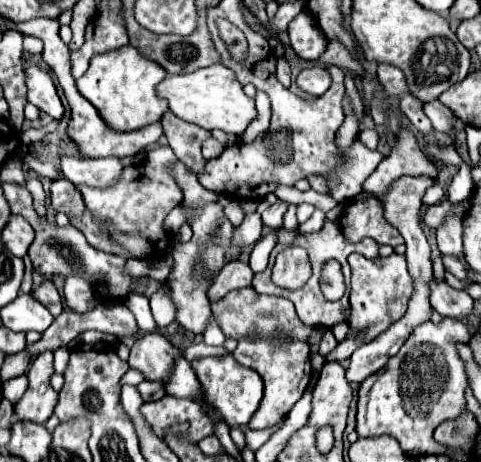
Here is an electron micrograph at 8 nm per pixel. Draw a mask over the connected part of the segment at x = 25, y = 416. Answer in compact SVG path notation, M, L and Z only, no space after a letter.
M41 353L29 367L29 389L15 405L15 415L19 421L31 421L43 425L51 415L57 403L57 393L49 385L53 375L53 353Z

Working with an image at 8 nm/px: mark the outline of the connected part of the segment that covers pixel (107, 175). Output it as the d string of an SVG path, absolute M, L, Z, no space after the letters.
M61 153L61 171L65 179L69 179L75 185L85 183L91 187L107 187L119 179L123 165L117 157L89 159L81 155L73 157L73 155Z

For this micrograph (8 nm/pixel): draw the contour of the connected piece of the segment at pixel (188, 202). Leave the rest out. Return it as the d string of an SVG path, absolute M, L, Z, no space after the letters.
M175 161L169 169L171 169L173 179L177 181L177 185L179 185L181 191L183 191L183 205L185 205L185 207L203 207L205 203L217 200L217 194L212 191L207 191L205 187L201 187L199 181L197 181L197 175L193 175L191 171L187 171L187 169L185 169L185 163Z

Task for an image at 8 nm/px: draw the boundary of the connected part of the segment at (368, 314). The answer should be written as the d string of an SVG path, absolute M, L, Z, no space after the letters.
M359 253L349 255L349 265L351 265L351 295L349 303L351 306L351 315L349 325L367 325L363 331L351 331L349 337L339 343L329 355L327 361L345 361L353 355L355 349L359 349L363 343L373 341L377 335L389 329L391 323L401 319L407 311L409 299L413 295L413 277L407 271L405 255L389 255L389 257L377 257L375 261L365 259Z

